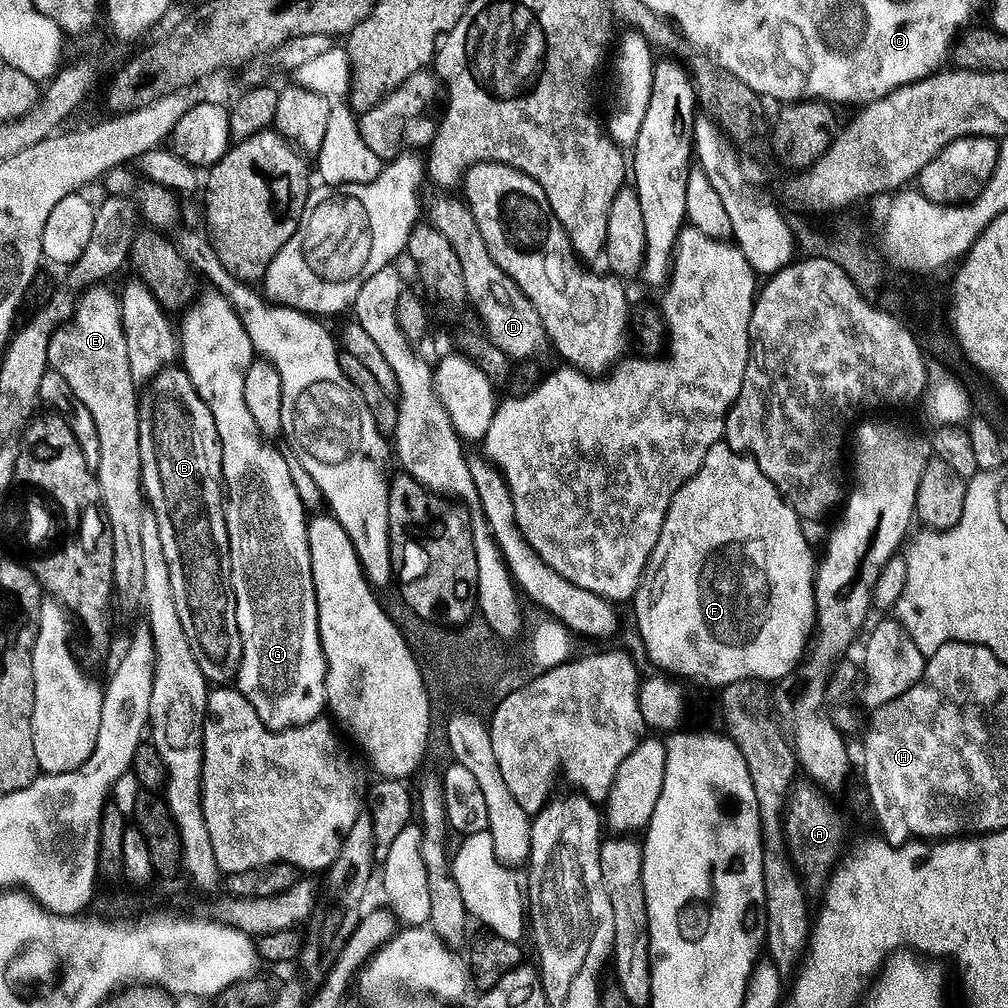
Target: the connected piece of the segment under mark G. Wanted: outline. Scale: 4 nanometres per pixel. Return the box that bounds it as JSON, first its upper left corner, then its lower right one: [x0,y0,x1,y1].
[178,291,326,729]

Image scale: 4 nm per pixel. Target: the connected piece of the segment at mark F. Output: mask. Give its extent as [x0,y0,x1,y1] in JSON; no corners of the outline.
[634,442,817,684]

